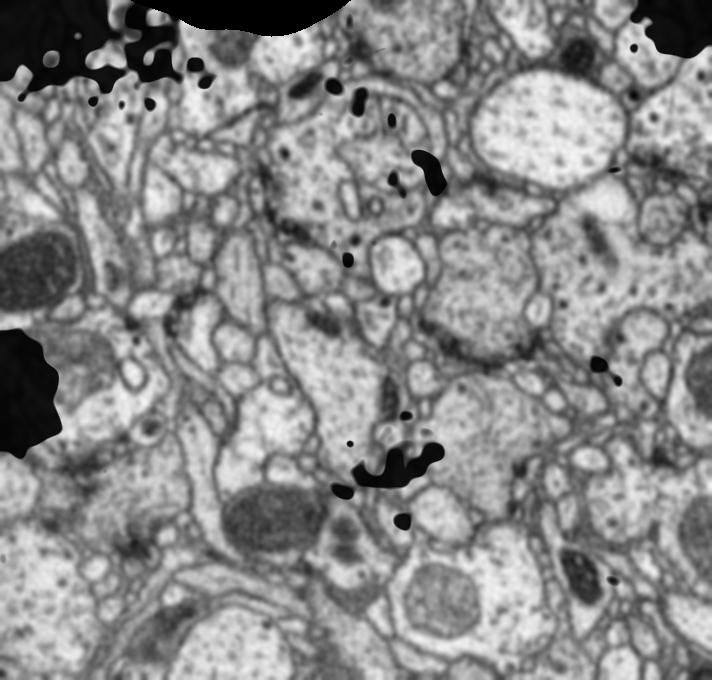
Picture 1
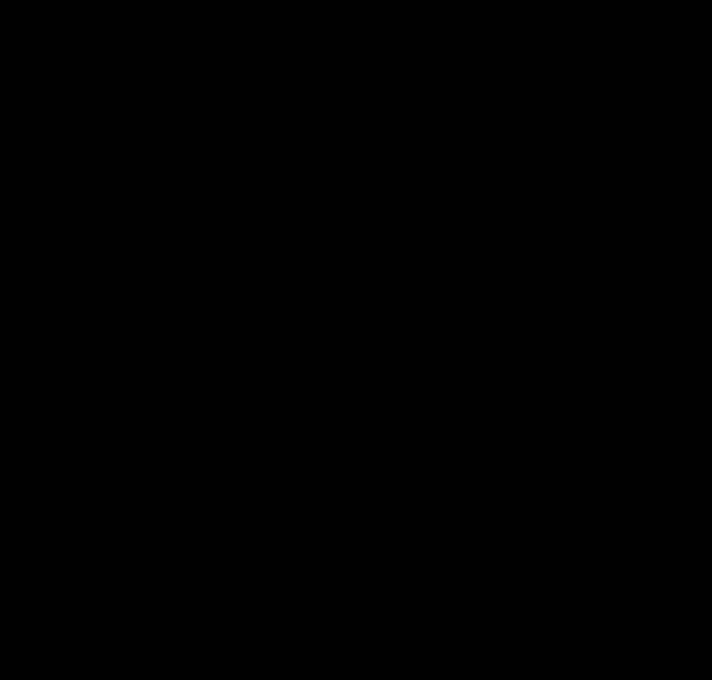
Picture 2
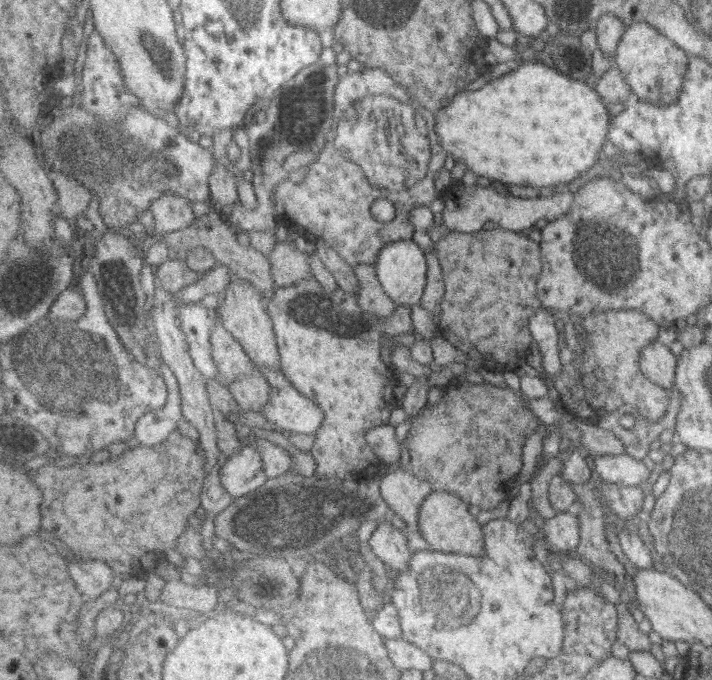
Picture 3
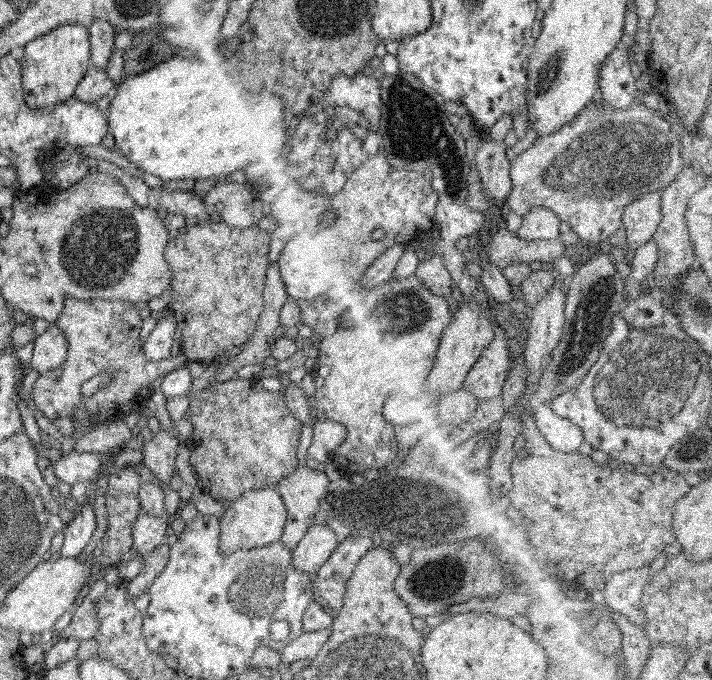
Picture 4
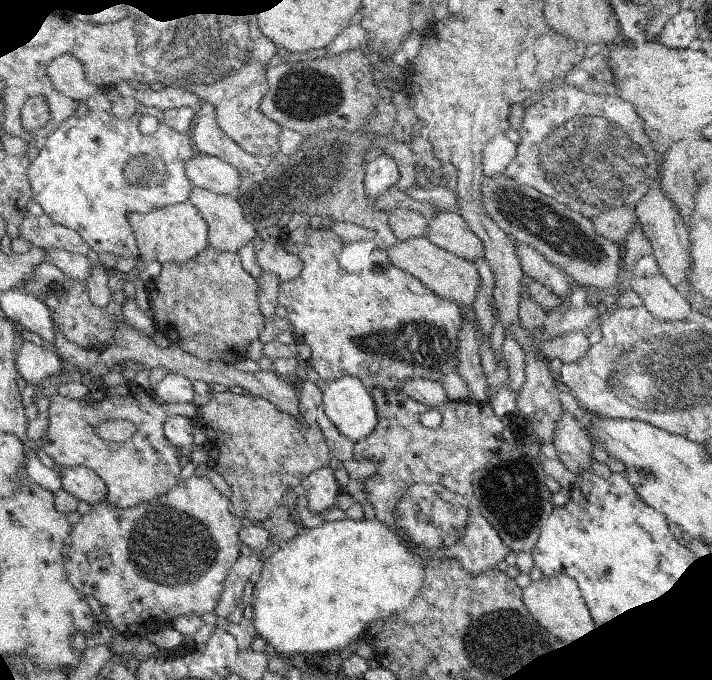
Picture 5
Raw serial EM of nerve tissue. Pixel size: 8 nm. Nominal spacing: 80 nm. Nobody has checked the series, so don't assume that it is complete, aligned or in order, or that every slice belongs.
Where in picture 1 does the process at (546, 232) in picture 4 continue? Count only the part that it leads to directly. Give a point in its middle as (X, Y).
(162, 195)

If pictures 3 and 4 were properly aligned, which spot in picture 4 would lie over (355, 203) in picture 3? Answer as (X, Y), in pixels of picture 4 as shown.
(360, 210)

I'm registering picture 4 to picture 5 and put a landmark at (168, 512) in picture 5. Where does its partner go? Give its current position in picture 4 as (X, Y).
(112, 280)

